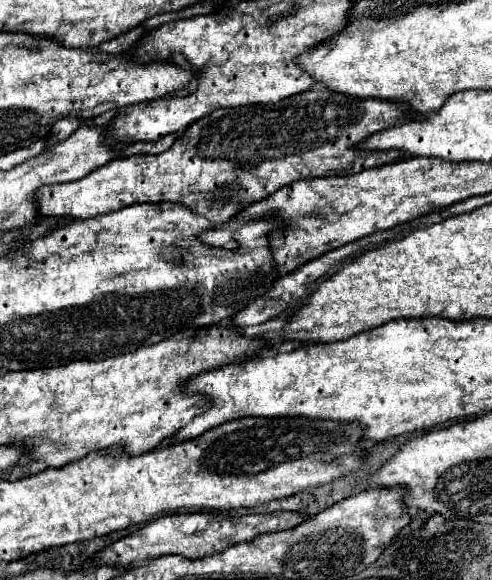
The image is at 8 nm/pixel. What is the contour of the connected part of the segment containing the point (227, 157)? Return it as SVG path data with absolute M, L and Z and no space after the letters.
M322 86L294 94L276 104L254 104L232 110L214 110L212 114L190 124L182 132L182 136L162 154L134 154L128 158L116 158L80 180L68 184L42 186L36 192L36 210L40 218L62 218L62 216L90 218L138 202L154 202L154 204L174 202L184 204L186 208L208 218L214 224L226 224L252 202L264 200L276 190L290 186L298 180L310 180L314 176L326 178L330 174L346 176L360 172L362 168L374 168L396 160L400 156L398 152L362 152L356 150L356 144L368 138L370 134L376 134L380 130L410 120L412 116L404 112L406 108L398 106L396 102L356 100L350 96L334 94Z

